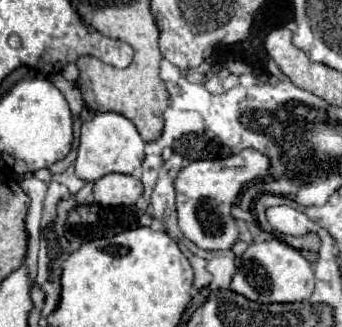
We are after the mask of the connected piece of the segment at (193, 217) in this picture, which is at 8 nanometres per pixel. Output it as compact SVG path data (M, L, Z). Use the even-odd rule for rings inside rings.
M244 149L226 159L202 159L184 167L176 181L176 211L178 227L204 251L228 251L240 237L236 219L232 217L232 205L242 187L254 179L266 177L270 171L270 157L256 149Z

